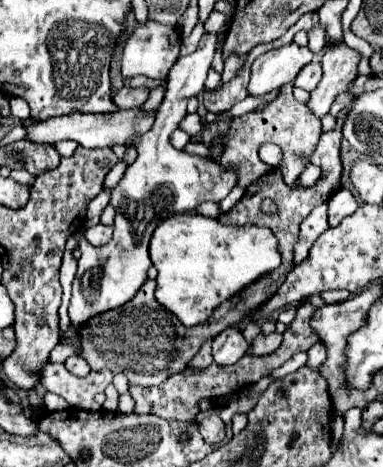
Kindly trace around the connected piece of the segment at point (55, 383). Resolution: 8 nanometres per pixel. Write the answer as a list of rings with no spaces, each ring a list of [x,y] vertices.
[[[48,362],[40,374],[40,380],[48,392],[62,396],[69,407],[91,412],[101,409],[95,396],[104,392],[104,388],[112,382],[112,372],[100,370],[88,374],[86,378],[76,378],[66,370],[64,364]]]

